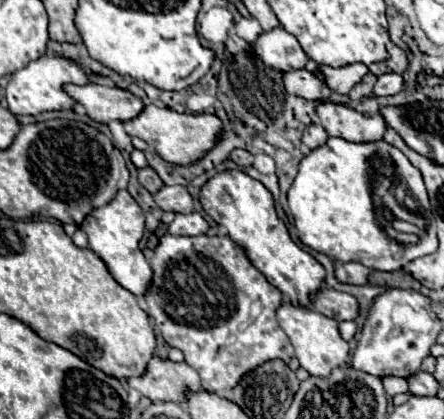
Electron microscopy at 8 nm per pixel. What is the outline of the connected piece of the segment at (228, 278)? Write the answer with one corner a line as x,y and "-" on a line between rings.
165,234
151,258
153,282
145,294
149,316
163,334
165,342
185,354
185,362
197,370
201,384
211,394
231,390
249,370
269,360
289,360
295,356
289,338
275,320
275,308
281,306
283,294
271,286
263,274
249,262
245,250
229,236
173,236

